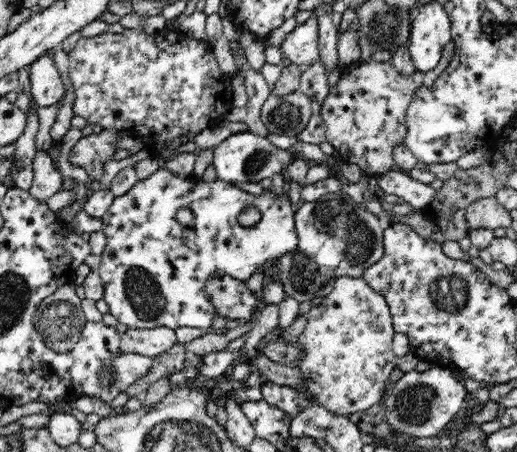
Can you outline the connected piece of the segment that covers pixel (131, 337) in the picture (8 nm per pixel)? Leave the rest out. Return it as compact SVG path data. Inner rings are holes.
M168 327L130 329L121 335L120 351L154 358L168 351L176 343L174 330Z

